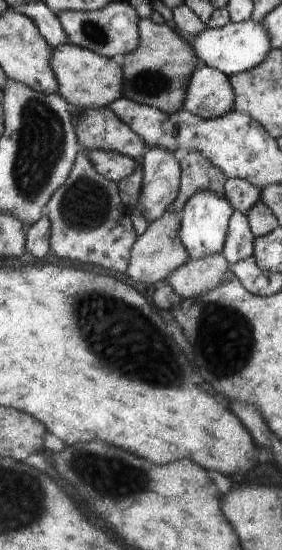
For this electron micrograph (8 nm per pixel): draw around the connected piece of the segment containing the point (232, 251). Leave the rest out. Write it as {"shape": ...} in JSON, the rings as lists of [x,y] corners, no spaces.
{"shape":[[[234,211],[229,219],[222,255],[230,267],[253,256],[255,235],[249,229],[247,215]]]}

